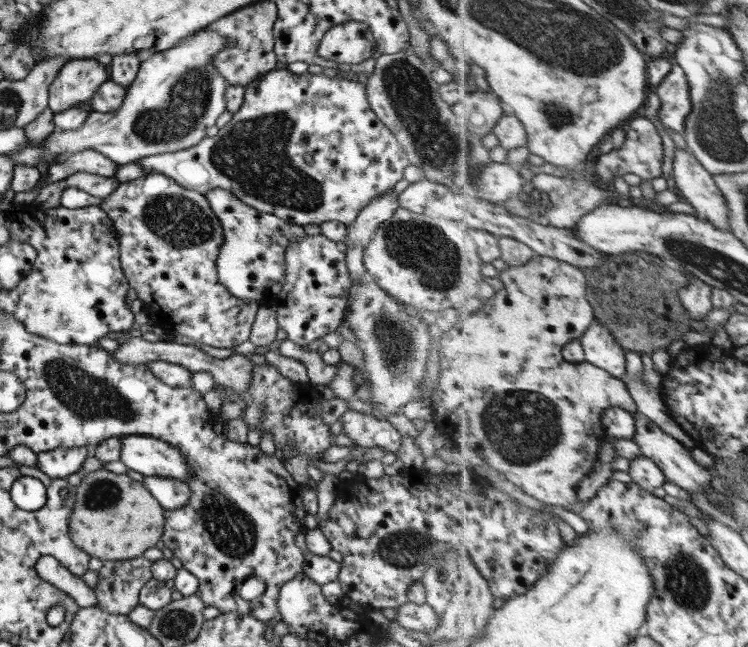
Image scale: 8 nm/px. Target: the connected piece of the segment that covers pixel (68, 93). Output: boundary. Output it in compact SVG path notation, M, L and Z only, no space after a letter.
M96 59L68 61L50 84L50 110L58 113L75 104L90 101L100 85L109 79L108 67Z

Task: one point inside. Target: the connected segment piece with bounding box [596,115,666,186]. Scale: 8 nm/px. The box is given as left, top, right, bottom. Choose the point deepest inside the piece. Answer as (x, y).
(643, 153)

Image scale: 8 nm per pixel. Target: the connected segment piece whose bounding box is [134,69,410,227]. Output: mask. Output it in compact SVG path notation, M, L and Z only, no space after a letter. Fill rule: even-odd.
M288 69L272 70L263 75L261 80L255 79L252 83L246 85L244 93L244 102L233 114L232 119L222 128L214 137L204 137L196 146L184 148L178 152L165 152L164 154L156 154L152 156L144 156L134 163L140 163L142 172L162 173L175 180L180 186L188 190L200 192L200 194L208 194L215 188L221 188L226 192L236 196L238 200L242 200L243 204L258 210L265 214L274 214L282 220L288 221L290 224L298 226L308 226L308 224L322 224L330 220L337 220L347 225L358 217L358 214L368 206L368 202L380 194L390 192L396 186L396 182L404 179L404 168L410 164L406 151L402 149L402 145L396 142L396 135L379 119L379 116L371 109L367 100L365 84L357 81L352 76L347 78L328 78L322 74L294 74Z

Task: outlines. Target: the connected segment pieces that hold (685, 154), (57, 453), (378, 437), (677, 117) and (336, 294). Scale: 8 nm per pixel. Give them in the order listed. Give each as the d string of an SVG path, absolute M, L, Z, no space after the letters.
M676 147L674 177L679 192L697 210L697 217L726 230L726 232L732 232L732 209L728 205L728 199L726 199L724 191L718 186L712 172L698 160L698 157L692 150L682 150L682 148Z
M90 448L55 449L37 454L37 470L46 474L50 479L66 479L82 468Z
M348 410L338 422L343 425L343 433L359 447L380 448L385 453L398 456L403 446L403 438L398 430L372 415Z
M675 62L672 73L655 87L655 91L662 102L659 117L663 124L676 132L686 133L686 120L692 116L693 102L684 68Z
M322 233L314 236L306 235L292 240L286 248L286 282L282 286L282 300L276 305L278 326L288 334L287 338L294 343L308 346L316 338L335 331L344 323L345 310L348 303L348 288L352 286L351 276L346 262L347 247L342 241L334 242Z

